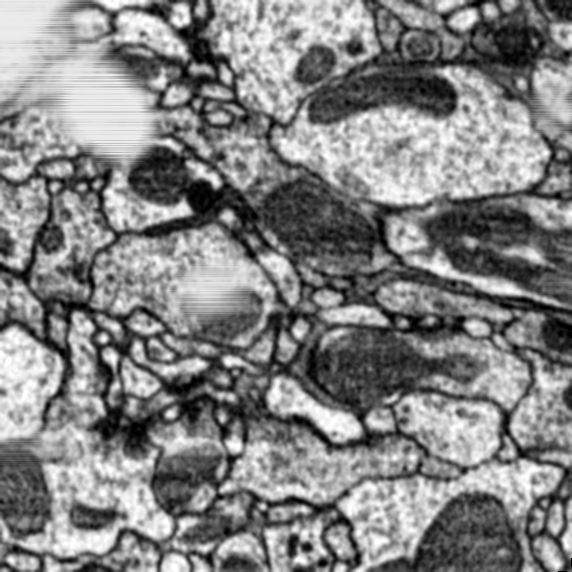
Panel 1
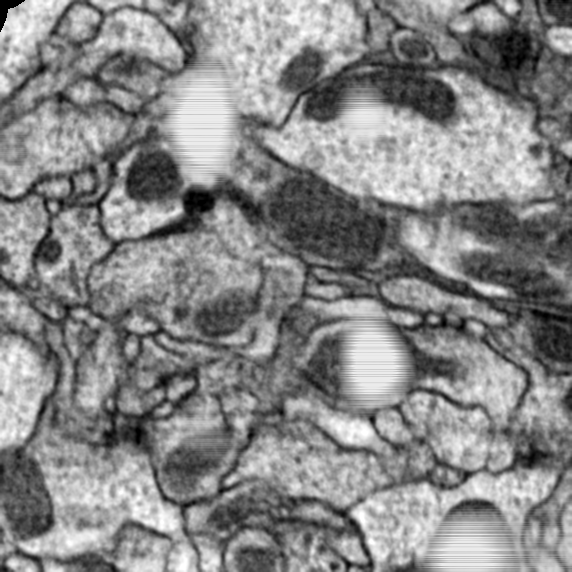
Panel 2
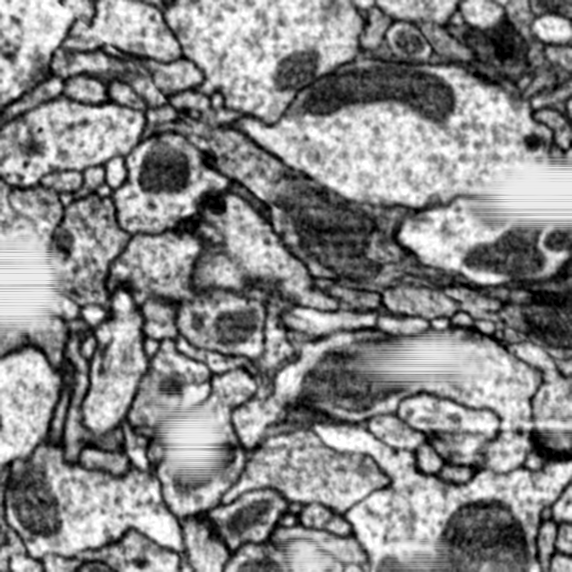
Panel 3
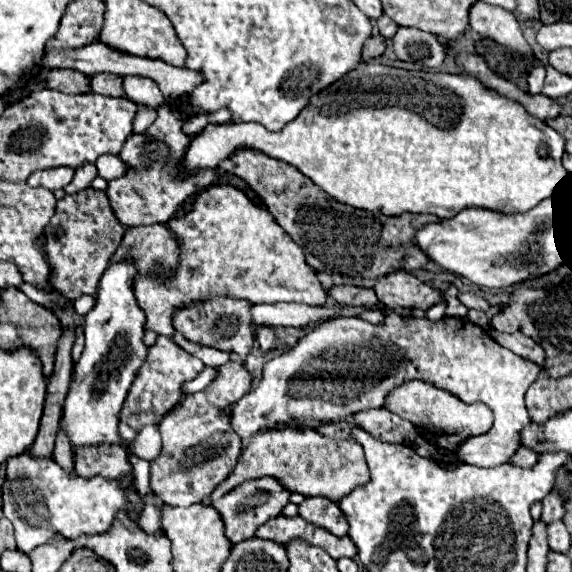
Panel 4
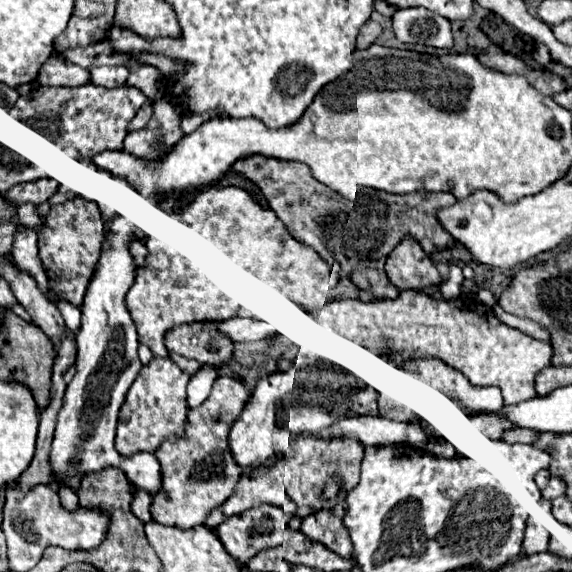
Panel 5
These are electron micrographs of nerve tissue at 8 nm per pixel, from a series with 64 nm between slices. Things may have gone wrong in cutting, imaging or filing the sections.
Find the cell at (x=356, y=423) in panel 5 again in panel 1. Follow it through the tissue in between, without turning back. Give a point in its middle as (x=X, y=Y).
(x=380, y=420)

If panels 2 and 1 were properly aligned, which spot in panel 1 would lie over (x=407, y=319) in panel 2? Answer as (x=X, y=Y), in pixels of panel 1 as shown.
(x=401, y=322)

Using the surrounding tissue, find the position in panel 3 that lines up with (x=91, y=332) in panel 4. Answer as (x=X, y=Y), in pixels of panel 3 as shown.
(x=100, y=338)

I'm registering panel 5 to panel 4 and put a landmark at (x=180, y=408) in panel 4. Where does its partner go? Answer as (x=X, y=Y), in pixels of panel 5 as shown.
(x=172, y=428)

